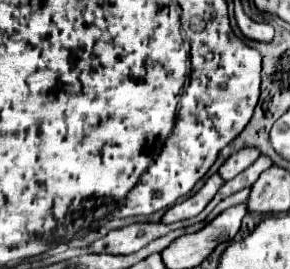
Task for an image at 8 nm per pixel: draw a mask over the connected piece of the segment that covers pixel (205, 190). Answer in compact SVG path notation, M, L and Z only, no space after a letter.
M213 174L197 194L189 196L185 202L181 202L181 204L177 204L177 206L171 206L171 208L165 212L165 216L161 218L161 222L169 224L169 222L177 222L177 220L185 220L185 218L197 216L197 214L213 200L213 196L217 194L217 190L219 190L223 184L225 184L225 180L223 180L219 174Z

